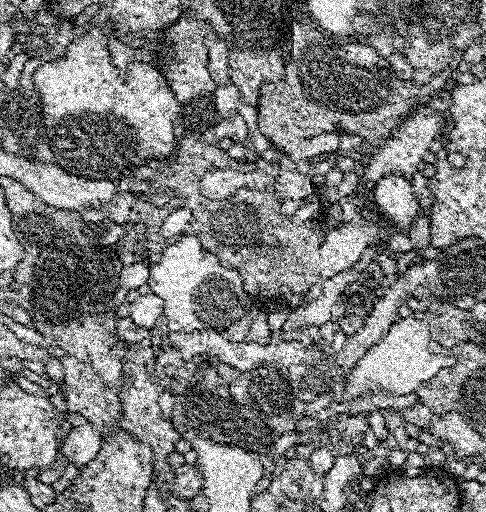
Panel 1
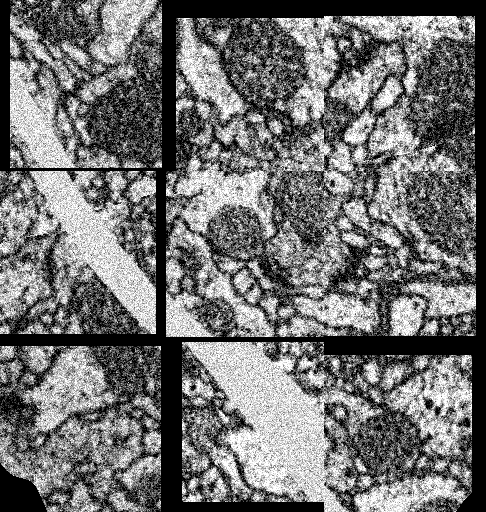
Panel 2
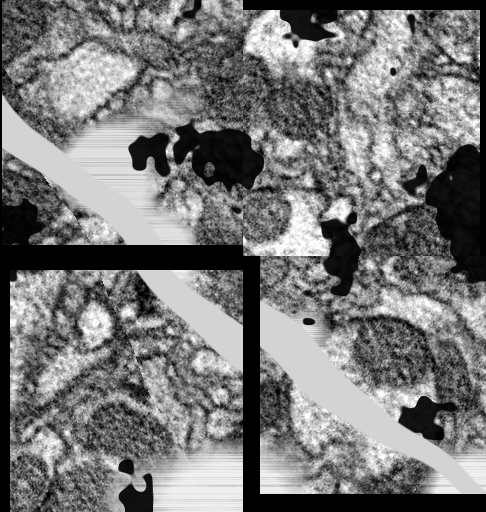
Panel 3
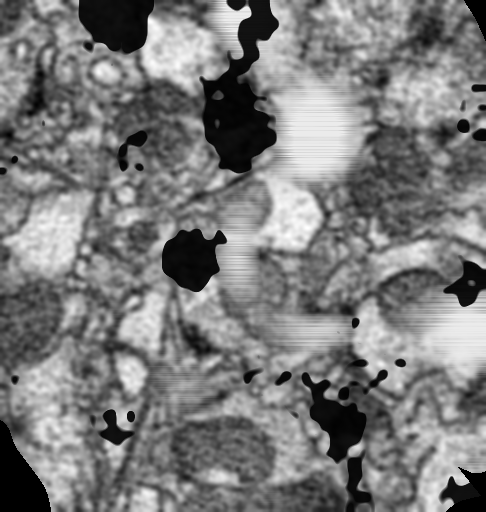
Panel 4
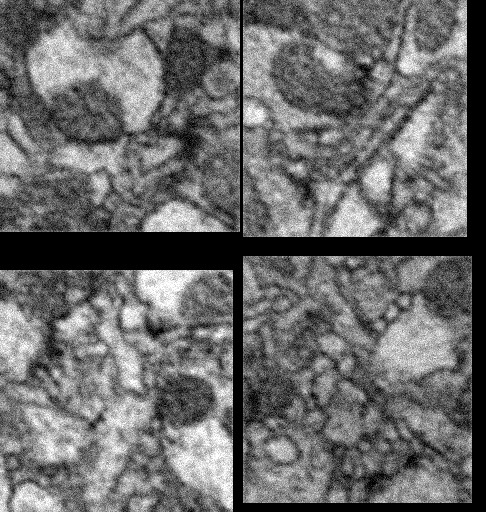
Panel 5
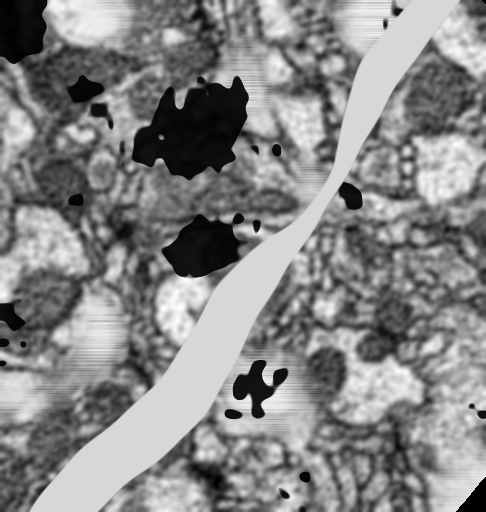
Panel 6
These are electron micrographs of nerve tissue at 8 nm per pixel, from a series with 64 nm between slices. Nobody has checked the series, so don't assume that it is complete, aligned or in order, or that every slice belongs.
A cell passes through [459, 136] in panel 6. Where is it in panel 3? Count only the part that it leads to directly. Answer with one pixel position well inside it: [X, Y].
[88, 76]

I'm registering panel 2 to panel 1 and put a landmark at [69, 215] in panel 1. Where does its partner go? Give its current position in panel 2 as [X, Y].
[188, 93]

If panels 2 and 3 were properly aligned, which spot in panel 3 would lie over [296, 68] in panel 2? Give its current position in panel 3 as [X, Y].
[366, 370]

